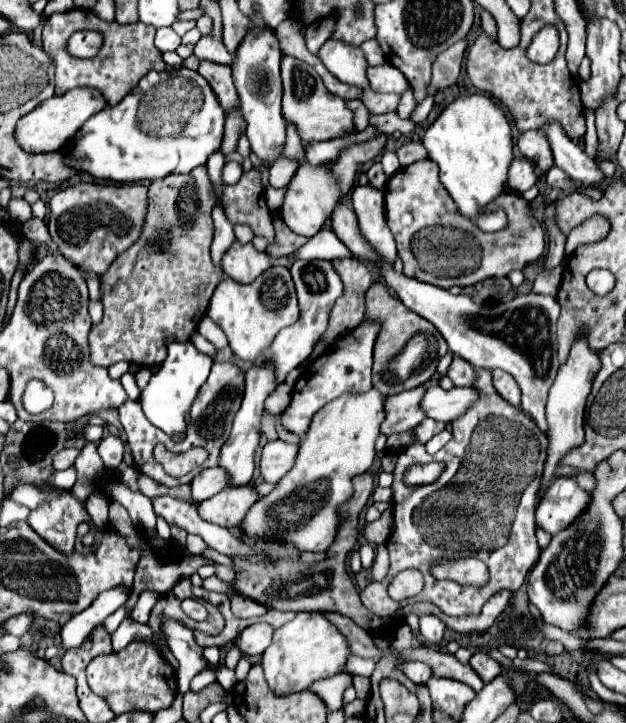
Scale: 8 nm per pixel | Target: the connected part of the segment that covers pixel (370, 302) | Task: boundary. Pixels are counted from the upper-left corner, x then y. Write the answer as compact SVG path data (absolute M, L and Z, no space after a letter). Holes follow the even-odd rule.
M382 282L372 284L372 288L366 294L366 316L382 322L382 330L374 346L374 388L380 390L382 396L392 396L428 382L436 372L440 356L448 352L448 346L444 338L436 334L436 328L428 320L420 318L416 312L408 310L400 302L400 298L388 292L388 288ZM392 366L398 366L398 370L392 370Z

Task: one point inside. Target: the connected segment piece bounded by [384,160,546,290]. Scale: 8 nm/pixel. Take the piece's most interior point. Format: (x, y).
(438, 245)

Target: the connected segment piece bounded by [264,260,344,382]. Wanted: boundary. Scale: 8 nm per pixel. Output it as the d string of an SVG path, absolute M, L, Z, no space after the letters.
M294 260L294 264L290 266L290 272L292 272L296 292L298 292L300 318L296 324L280 330L272 346L264 350L264 356L276 366L278 382L284 382L290 370L294 370L296 366L300 366L304 360L310 358L314 346L322 340L324 332L328 330L332 306L344 294L344 284L340 282L340 276L336 274L336 268L332 266L330 260Z

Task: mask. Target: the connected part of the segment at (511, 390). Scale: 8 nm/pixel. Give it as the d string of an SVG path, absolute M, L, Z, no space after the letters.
M494 370L492 372L492 380L494 380L494 386L496 386L496 392L504 400L508 400L514 406L520 406L520 388L516 386L516 380L512 376L508 376L502 370Z

